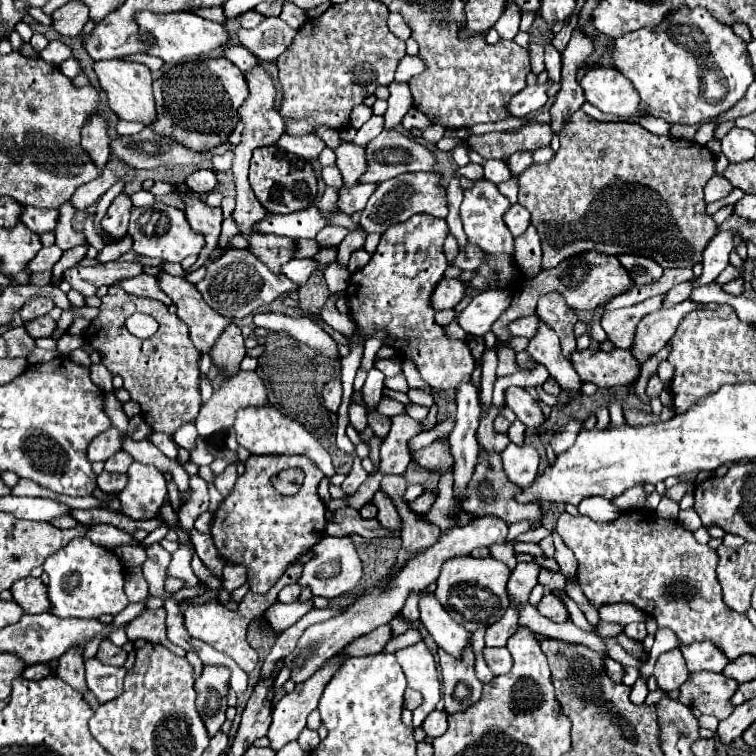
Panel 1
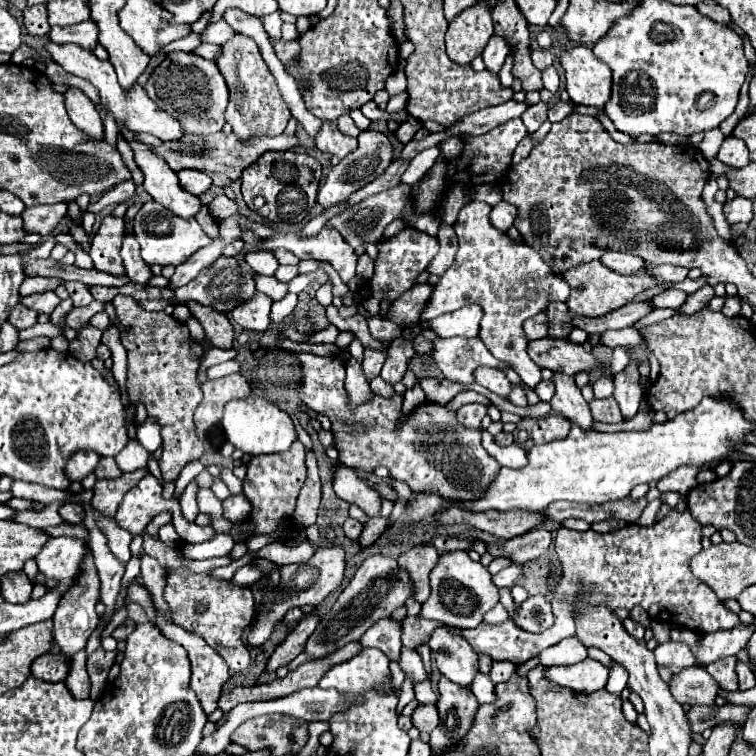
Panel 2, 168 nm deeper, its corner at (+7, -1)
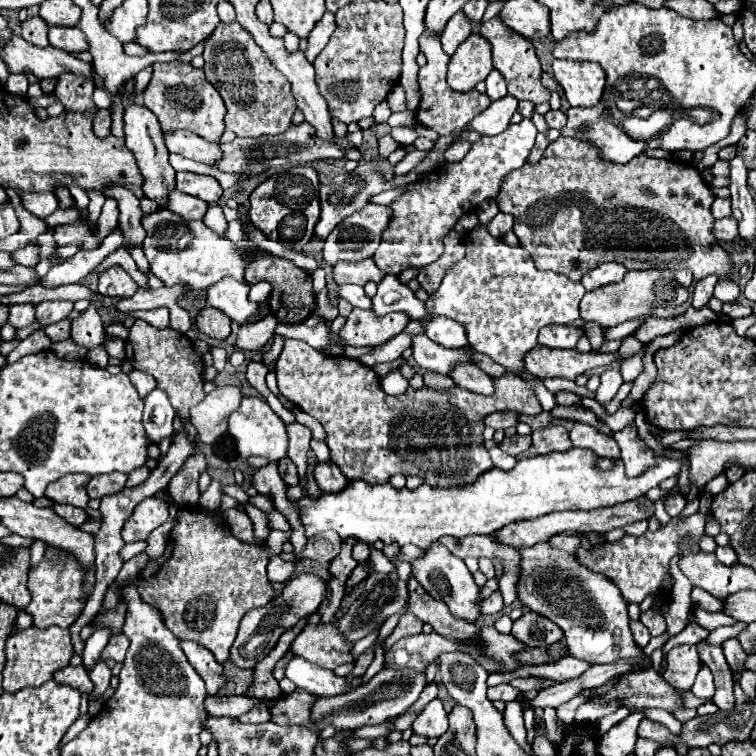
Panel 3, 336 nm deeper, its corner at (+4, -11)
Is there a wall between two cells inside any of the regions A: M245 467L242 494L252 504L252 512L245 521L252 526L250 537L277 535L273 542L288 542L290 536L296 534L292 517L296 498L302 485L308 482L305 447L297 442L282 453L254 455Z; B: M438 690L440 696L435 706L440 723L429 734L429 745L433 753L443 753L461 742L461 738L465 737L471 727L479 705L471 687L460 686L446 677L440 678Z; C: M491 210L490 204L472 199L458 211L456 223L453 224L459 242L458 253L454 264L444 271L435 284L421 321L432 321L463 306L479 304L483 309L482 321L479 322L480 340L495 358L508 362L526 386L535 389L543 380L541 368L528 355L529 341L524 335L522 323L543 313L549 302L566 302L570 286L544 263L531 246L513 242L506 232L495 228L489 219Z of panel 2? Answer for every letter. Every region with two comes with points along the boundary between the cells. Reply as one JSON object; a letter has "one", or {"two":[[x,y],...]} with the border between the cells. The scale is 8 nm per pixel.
{"A":"one","B":"one","C":"one"}

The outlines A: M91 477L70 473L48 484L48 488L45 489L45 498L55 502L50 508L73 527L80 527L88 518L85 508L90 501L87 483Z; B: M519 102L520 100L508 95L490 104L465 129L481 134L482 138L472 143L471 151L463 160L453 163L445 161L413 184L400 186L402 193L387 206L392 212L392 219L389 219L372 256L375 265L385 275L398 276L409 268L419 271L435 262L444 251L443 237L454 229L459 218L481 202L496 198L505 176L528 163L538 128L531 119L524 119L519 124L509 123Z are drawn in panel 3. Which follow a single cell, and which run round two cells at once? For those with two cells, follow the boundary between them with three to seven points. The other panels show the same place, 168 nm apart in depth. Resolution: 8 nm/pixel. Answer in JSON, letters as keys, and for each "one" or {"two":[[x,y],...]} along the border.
{"A":{"two":[[55,503],[72,504],[84,509]]},"B":{"two":[[510,124],[502,132],[482,137]]}}

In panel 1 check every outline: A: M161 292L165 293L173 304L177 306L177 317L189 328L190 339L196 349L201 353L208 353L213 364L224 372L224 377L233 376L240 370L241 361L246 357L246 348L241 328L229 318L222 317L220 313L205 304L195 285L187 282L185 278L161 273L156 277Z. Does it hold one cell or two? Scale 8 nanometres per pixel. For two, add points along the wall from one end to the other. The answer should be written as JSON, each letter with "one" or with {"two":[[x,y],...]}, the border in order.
{"A":{"two":[[232,321],[218,335],[209,353]]}}

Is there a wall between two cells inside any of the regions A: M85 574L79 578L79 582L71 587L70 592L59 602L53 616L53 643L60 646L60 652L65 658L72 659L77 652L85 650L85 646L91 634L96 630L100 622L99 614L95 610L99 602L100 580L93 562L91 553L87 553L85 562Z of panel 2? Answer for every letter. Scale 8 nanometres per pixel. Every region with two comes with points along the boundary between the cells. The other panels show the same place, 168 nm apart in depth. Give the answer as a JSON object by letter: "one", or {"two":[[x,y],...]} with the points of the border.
{"A":"one"}

